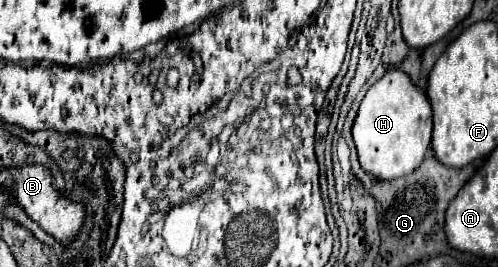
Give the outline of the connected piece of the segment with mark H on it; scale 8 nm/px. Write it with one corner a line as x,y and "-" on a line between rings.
387,71
373,83
361,101
353,123
353,141
359,165
375,179
397,179
413,173
431,147
431,105
423,91
419,91
407,73

